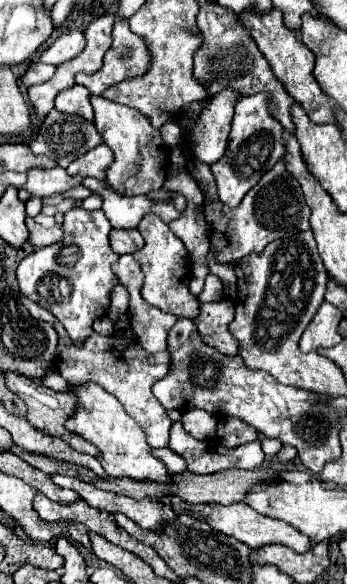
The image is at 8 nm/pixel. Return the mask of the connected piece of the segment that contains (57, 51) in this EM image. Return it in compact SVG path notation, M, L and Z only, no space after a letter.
M72 30L68 34L62 34L60 38L56 38L56 42L44 50L44 54L40 56L40 62L44 64L62 64L68 62L72 58L76 58L86 46L86 38L82 30Z

